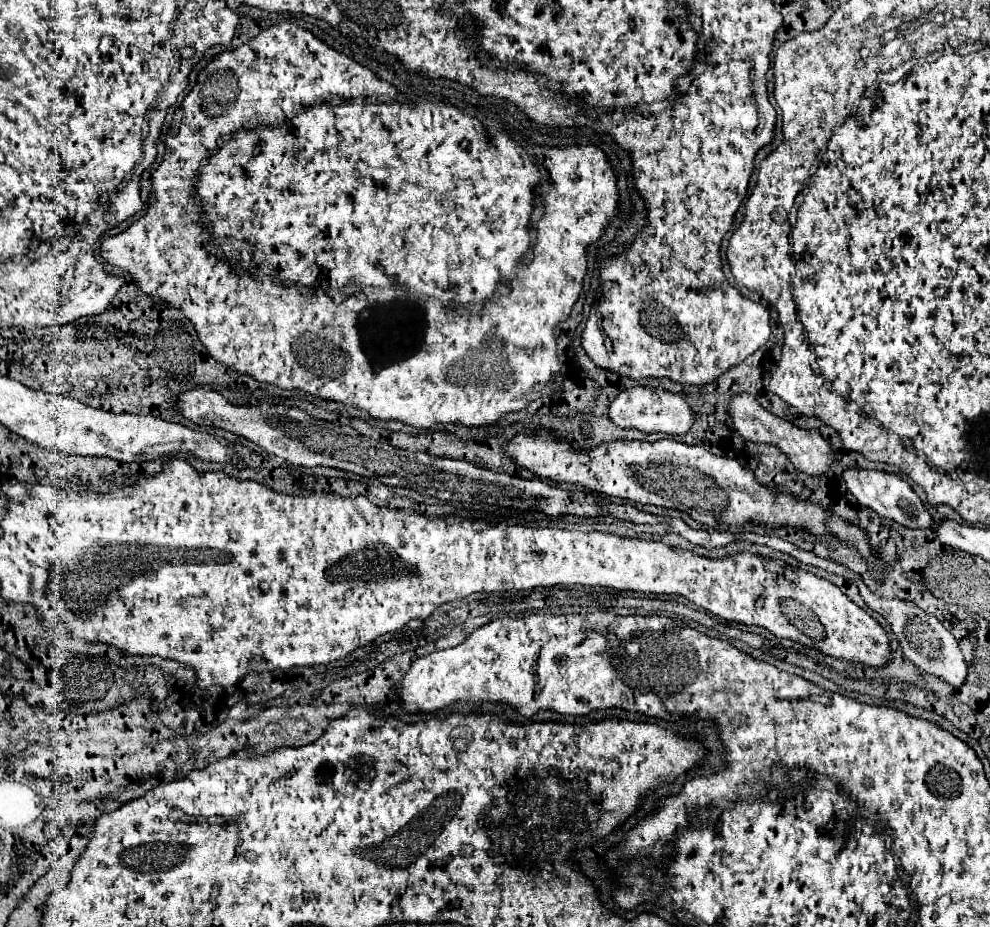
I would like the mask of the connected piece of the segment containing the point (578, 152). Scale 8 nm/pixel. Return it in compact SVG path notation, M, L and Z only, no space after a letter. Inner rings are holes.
M286 21L286 23L278 23L278 25L274 25L274 27L268 27L268 29L264 29L264 31L262 31L262 33L260 33L260 35L258 35L258 37L254 37L254 39L250 39L250 41L248 41L248 43L246 43L246 45L242 45L242 47L238 47L238 49L232 49L232 51L224 51L224 53L220 53L220 55L216 55L216 57L214 57L214 61L212 61L212 63L208 63L208 65L206 65L206 69L202 69L202 71L200 71L200 73L198 73L198 83L196 83L196 87L194 87L194 89L192 89L192 91L190 91L190 93L188 93L188 95L186 95L186 97L184 97L184 101L182 101L182 103L180 103L180 107L178 107L178 109L176 109L176 113L174 113L174 119L172 119L172 123L170 123L170 129L168 129L168 133L166 133L166 139L164 139L164 143L166 143L166 157L164 157L164 161L162 161L162 163L160 163L160 167L158 167L158 169L156 169L156 171L154 171L154 173L152 173L152 183L154 183L154 189L152 189L152 195L150 195L150 207L148 207L148 211L146 211L146 215L144 215L144 217L140 217L140 219L138 219L138 221L134 221L134 223L132 223L132 225L130 225L130 227L128 227L128 229L126 229L126 231L124 231L124 233L118 233L118 235L116 235L116 237L108 237L108 239L104 239L104 243L102 243L102 257L104 257L104 259L106 259L106 261L108 261L108 263L112 263L112 265L118 265L118 267L120 267L120 269L124 269L124 271L128 271L128 273L130 273L130 275L134 275L134 279L136 279L136 283L138 283L138 287L140 287L140 289L142 289L142 291L144 291L144 293L150 293L150 295L158 295L158 297L160 297L160 299L162 299L162 301L166 301L166 303L168 303L168 305L172 305L172 307L178 307L178 309L182 309L182 311L184 311L184 315L186 315L186 317L188 317L188 319L190 319L190 321L192 321L192 323L194 323L194 327L196 327L196 333L198 333L198 339L200 339L200 341L202 341L202 345L204 345L204 347L206 347L206 351L208 351L208 353L210 353L210 355L212 355L212 357L214 357L214 359L216 359L216 361L220 361L220 363L224 363L224 365L230 365L230 367L234 367L234 369L236 369L236 371L238 371L238 373L248 373L248 375L252 375L252 377L254 377L254 379L258 379L258 381L266 381L266 383L274 383L274 385L278 385L278 387L282 387L282 389L302 389L302 391L306 391L306 393L310 393L310 395L314 395L314 397L320 397L320 399L334 399L334 401L340 401L340 403L346 403L346 405L354 405L354 407L360 407L360 409L364 409L364 411L368 411L368 413L370 413L370 415L372 415L372 417L376 417L376 419L400 419L400 421L406 421L406 423L410 423L410 425L412 425L412 427L418 427L418 429L428 429L428 427L432 427L432 425L434 425L434 423L442 423L442 425L446 425L446 423L456 423L456 421L458 421L458 423L462 423L462 425L472 425L472 427L476 427L476 425L490 425L490 423L496 423L496 421L498 421L498 419L500 419L500 417L504 417L504 415L508 415L508 413L512 413L512 411L520 411L520 409L524 409L524 407L526 407L526 405L528 405L528 403L530 403L530 401L534 401L534 399L538 399L538 397L542 397L542 395L552 395L552 393L554 393L554 391L558 391L558 389L562 389L562 383L560 383L560 365L558 365L558 359L556 359L556 339L554 339L554 327L556 327L556 325L558 325L558 323L562 323L562 321L566 321L566 319L568 319L568 315L570 315L570 311L572 311L572 305L574 305L574 303L576 303L576 299L578 299L578 295L580 295L580 289L582 289L582 277L584 277L584 273L586 273L586 245L590 245L590 243L594 243L594 241L596 241L596 239L598 239L598 237L600 237L600 235L602 235L602 231L604 231L604 227L606 227L606 223L608 223L608 219L612 219L612 217L614 217L614 213L616 213L616 205L618 205L618 189L616 189L616 175L614 175L614 171L612 171L612 167L610 167L610 165L608 165L608 161L606 161L606 155L604 155L604 153L602 153L602 151L600 151L600 149L598 149L598 147L592 147L592 145L582 145L582 147L564 147L564 149L561 149L561 148L548 148L548 147L540 147L540 146L538 146L538 158L539 158L539 159L540 159L540 161L541 161L541 162L542 162L542 167L544 167L544 169L546 169L546 173L548 173L548 177L550 177L550 193L546 193L546 195L544 195L544 213L542 213L542 217L540 217L540 221L536 221L536 223L534 223L534 227L536 227L536 233L538 233L538 235L536 235L536 245L534 245L534 249L532 249L532 253L534 253L534 255L532 255L532 257L530 257L530 259L526 259L526 261L522 261L522 257L526 257L526 255L528 255L528 249L530 249L530 243L532 243L532 237L530 237L530 233L528 233L528 229L526 229L526 227L528 227L528 223L530 223L530 211L532 211L532 207L534 207L534 197L536 197L536 193L534 193L534 189L536 189L536 185L538 185L538 183L540 183L540 177L542 177L542 175L540 175L540 167L538 167L538 163L536 163L536 161L534 161L534 159L532 159L532 157L530 157L530 155L528 155L528 153L524 153L524 149L522 149L522 147L518 147L518 145L516 145L516 143L514 143L514 141L512 141L512 139L510 139L510 137L508 137L508 135L506 135L506 133L504 133L504 131L496 131L496 129L490 129L490 127L486 127L486 125L484 125L484 123L482 123L482 119L480 119L480 117L472 117L472 115L466 115L466 113L464 113L464 111L460 111L460 109L456 109L456 107L454 107L454 105L444 105L444 103L422 103L422 105L420 105L420 107L410 107L410 105L370 105L370 103L344 103L344 105L342 105L342 101L346 101L346 99L364 99L364 101L366 101L366 99L370 99L370 101L378 101L378 103L393 103L393 102L395 102L395 101L396 101L396 100L395 100L395 99L396 99L396 95L398 95L398 93L396 93L396 89L394 89L394 87L392 87L392 85L388 85L388 83L384 83L384 81L378 81L378 79L376 79L376 75L374 75L374 73L372 73L372 71L370 71L370 69L368 69L368 67L362 67L362 65L358 65L358 63L354 63L354 61L352 61L352 59L350 59L350 57L346 57L346 55L342 55L342 53L338 53L338 51L334 51L334 49L332 49L332 47L328 47L328 45L326 45L326 43L322 43L322 41L320 41L320 39L316 39L316 37L314 37L314 35L312 35L312 33L310 33L310 31L306 31L306 29L302 29L302 27L298 27L298 25L294 25L294 23L288 23L288 21ZM278 119L286 119L286 121L284 121L284 123L280 123L280 125L272 125L272 127L264 127L264 129L256 129L256 131L250 131L250 133L238 133L238 135L236 135L236 137L234 137L234 139L230 139L230 141L228 141L228 143L226 143L226 139L228 139L228 135L232 135L232 133L236 133L236 131L240 131L240 129L244 129L244 127L248 127L248 125L250 125L250 123L252 123L252 125L262 125L262 123L278 123ZM454 165L462 165L462 173L460 173L460 171L458 171L458 169L456 169L456 167L454 167ZM196 185L198 185L198 195L200 195L200 197L202 197L202 213L204 213L204 217L202 217L202 223L208 223L208 227L210 227L210 229L208 229L208 227L202 227L202 225L200 225L200 205L198 205L198 201L196 201ZM210 231L212 231L212 241L214 241L214 247L216 247L216 249L218 249L218 251L220 251L220 253L222 253L222 255L226 255L226 257L228 257L228 259L230 259L230 261L232 261L232 263L236 263L236 265L240 265L240 267L246 267L246 251L252 251L252 261L254 261L254 263L256 263L256 267L258 267L258 271L260 271L260 273L262 273L262 275L268 275L268 277L272 277L272 279L262 279L262 277L256 277L256 275L254 275L254 273L250 273L250 271L242 271L242 269L234 269L234 265L232 265L232 263L230 263L230 261L226 261L226 259L222 259L222 257L216 257L216 255L214 255L214 253L212 253L212 251L210 251L210 245L212 245L212 243L210 243ZM274 279L280 279L280 281L284 281L284 285L294 285L294 283L296 283L296 285L300 285L300 287L312 287L312 289L310 289L310 291L298 291L298 287L282 287L282 283L274 283ZM316 283L324 283L324 285L328 285L328 287L332 287L332 289L336 289L336 291L340 291L340 295L334 295L334 293L330 293L330 291L322 291L322 287L314 287L314 285L316 285ZM392 283L400 283L400 287L404 287L404 289L406 289L406 291L418 291L418 293L424 293L424 295L418 295L418 293L406 293L406 291L404 291L404 289L398 289L398 287L394 287L394 285L392 285ZM358 289L362 289L362 291L360 291L360 293L358 293L358 295L348 295L348 297L346 297L346 295L342 295L342 293L350 293L350 291L358 291ZM428 295L434 295L434 297L438 297L438 299L442 299L442 301L444 301L444 303L448 303L448 305L466 305L466 307L446 307L446 305L444 305L444 303L442 303L442 301L438 301L438 299L434 299L434 297L428 297ZM266 347L274 347L274 351L290 351L290 355L266 355ZM360 349L362 349L362 351L366 351L366 355L354 355L354 353L356 353L356 351L360 351Z

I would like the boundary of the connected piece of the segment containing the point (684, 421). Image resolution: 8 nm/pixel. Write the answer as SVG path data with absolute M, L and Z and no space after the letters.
M636 385L622 391L610 403L610 419L624 429L640 429L646 433L668 433L668 435L686 435L690 427L696 423L696 413L690 411L690 405L684 397L666 391L662 387L650 385Z

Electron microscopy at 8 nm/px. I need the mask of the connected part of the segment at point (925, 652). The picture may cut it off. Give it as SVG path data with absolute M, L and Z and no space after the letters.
M816 555L816 567L826 569L826 571L836 573L836 575L842 575L844 579L856 583L858 589L860 589L860 595L862 595L864 603L866 603L870 609L874 609L876 613L880 613L880 615L890 623L890 629L892 629L892 633L896 635L896 639L898 639L898 643L900 643L904 655L906 655L914 665L918 665L922 671L926 671L926 673L930 673L930 675L934 675L934 677L942 677L942 679L944 679L946 683L950 683L952 687L962 687L962 683L964 683L964 679L966 679L966 661L964 661L964 657L962 657L962 651L960 651L958 641L954 639L954 635L952 635L948 629L944 629L944 625L942 625L936 617L932 617L932 615L928 615L926 611L922 611L916 603L910 603L910 601L904 601L904 599L882 599L882 597L872 595L872 591L868 589L868 585L864 585L864 583L858 579L858 575L854 575L854 573L852 573L846 565L842 565L842 563L836 563L836 561L832 561L832 559L822 559L822 557Z

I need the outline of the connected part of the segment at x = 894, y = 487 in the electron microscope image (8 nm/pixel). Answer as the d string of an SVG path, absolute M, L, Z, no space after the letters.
M844 469L842 479L844 479L846 487L850 489L850 493L862 505L874 509L882 517L892 519L904 527L910 527L910 529L930 527L930 523L932 523L930 511L924 507L924 503L914 493L914 489L908 485L908 481L904 481L900 475L888 473L888 471L878 471L878 469Z

